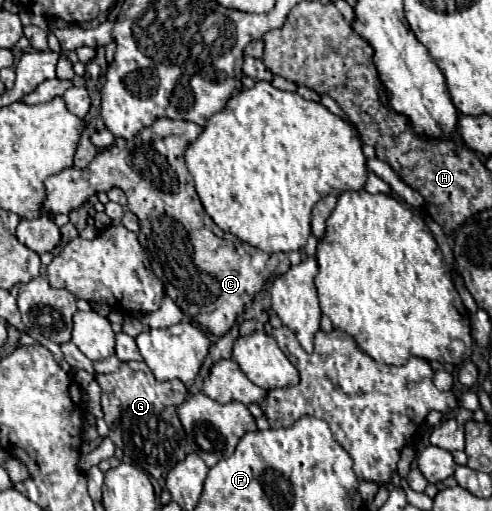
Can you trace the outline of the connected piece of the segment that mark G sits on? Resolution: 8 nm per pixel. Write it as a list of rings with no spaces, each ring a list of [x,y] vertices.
[[[122,362],[120,370],[114,374],[98,374],[96,376],[102,388],[102,412],[104,420],[110,426],[110,440],[124,450],[124,462],[140,466],[156,480],[166,476],[168,470],[178,464],[186,456],[186,432],[176,416],[176,408],[186,400],[188,390],[180,380],[172,382],[158,382],[150,368],[144,362]]]

